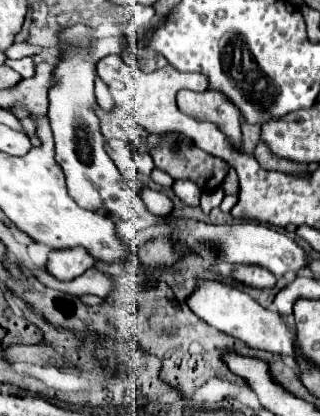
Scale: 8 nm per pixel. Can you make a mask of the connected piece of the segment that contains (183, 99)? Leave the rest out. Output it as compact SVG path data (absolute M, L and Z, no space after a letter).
M179 91L177 93L177 107L181 113L191 115L195 121L209 121L215 123L231 141L233 149L241 149L241 125L239 125L239 111L223 99L223 95L215 95L213 91Z

